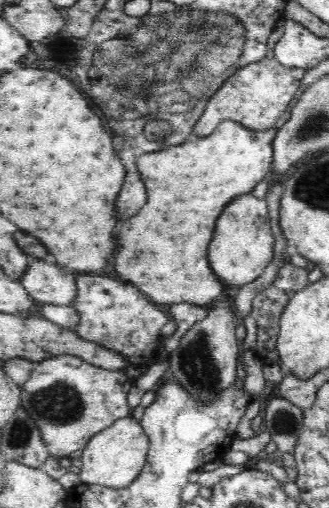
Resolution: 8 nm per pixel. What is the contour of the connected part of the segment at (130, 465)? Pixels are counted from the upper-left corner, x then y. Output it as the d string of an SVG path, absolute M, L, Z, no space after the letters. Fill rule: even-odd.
M121 417L100 433L93 435L85 444L80 458L83 463L80 479L88 485L103 485L103 487L111 487L118 492L123 492L123 489L130 487L134 480L140 477L148 457L149 445L149 437L141 428L140 421L135 417Z

